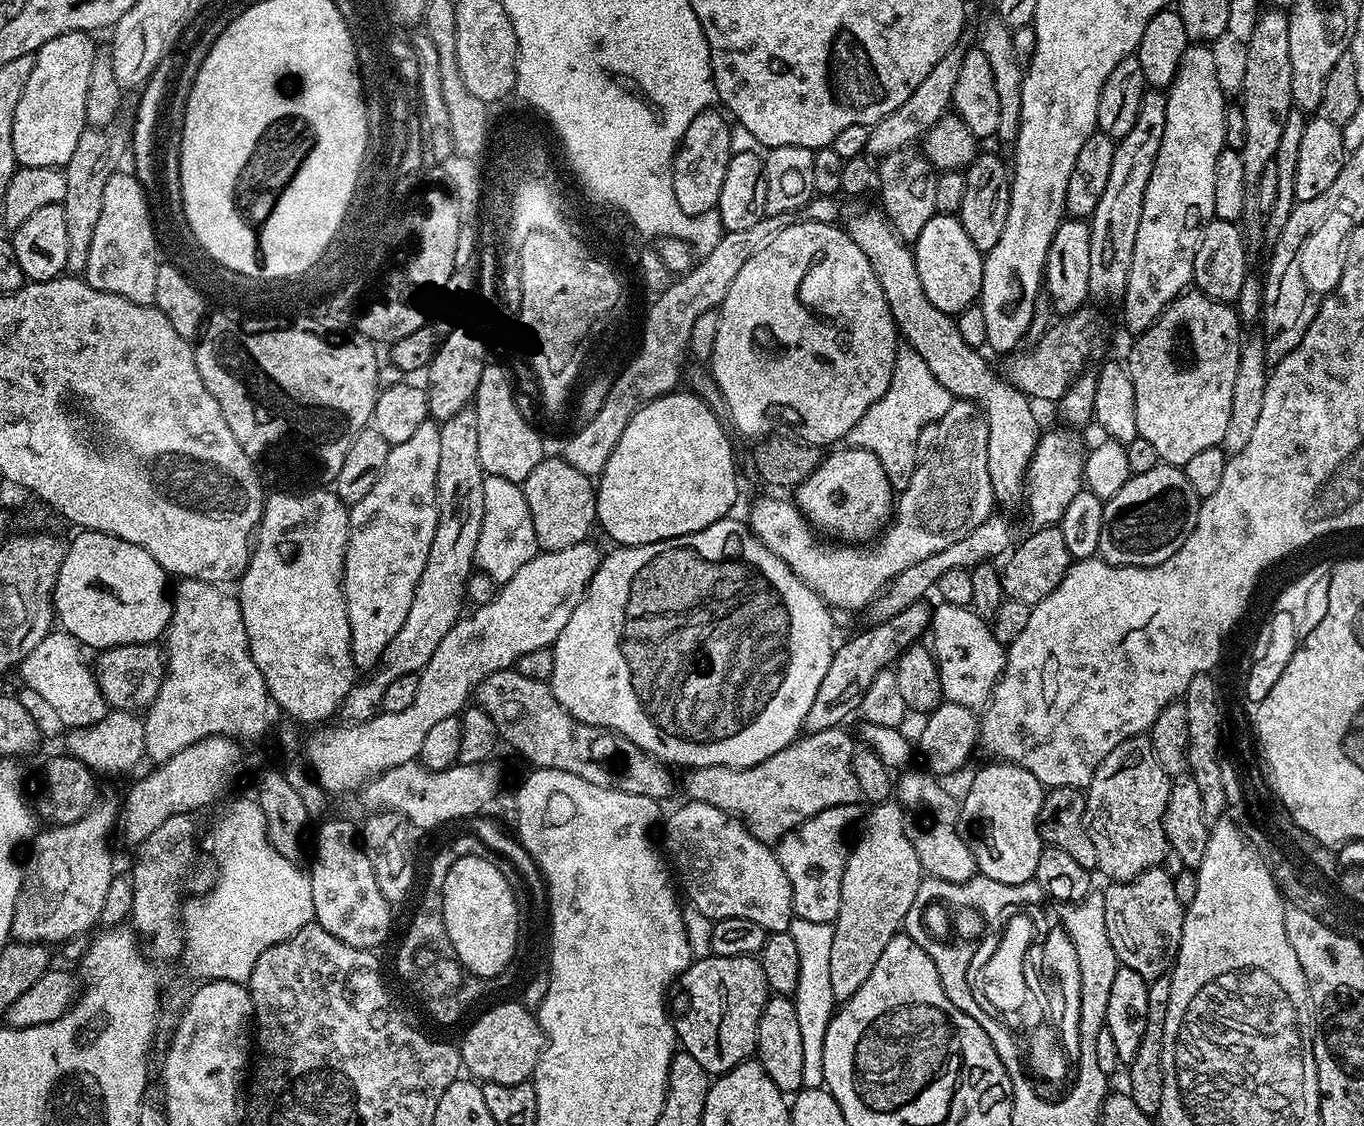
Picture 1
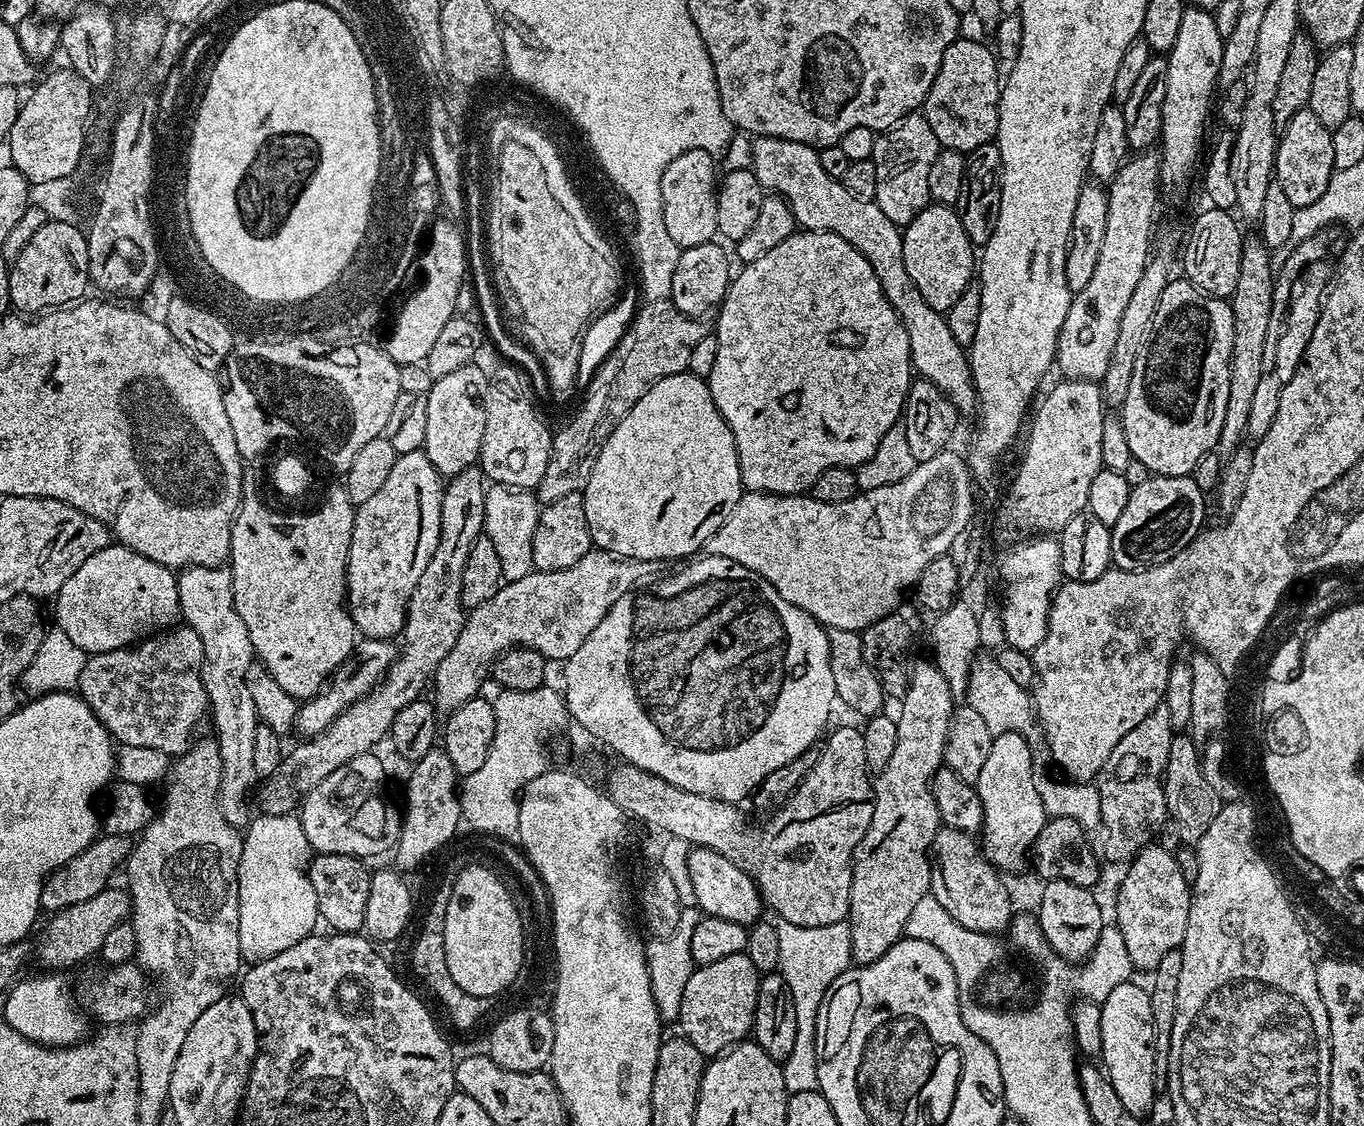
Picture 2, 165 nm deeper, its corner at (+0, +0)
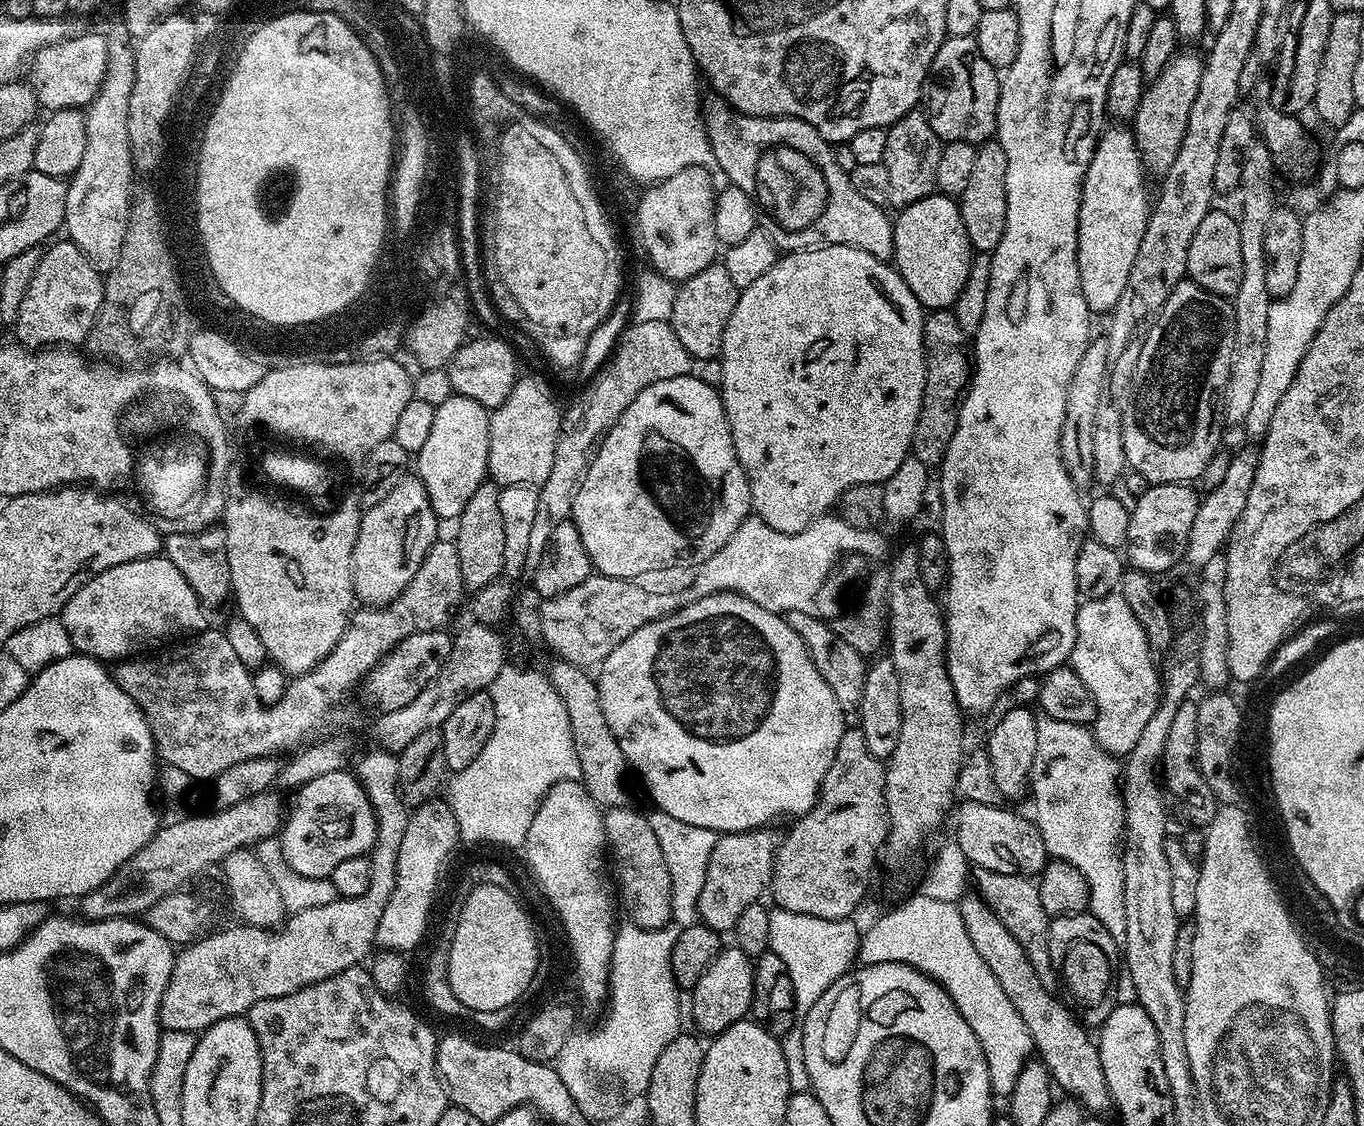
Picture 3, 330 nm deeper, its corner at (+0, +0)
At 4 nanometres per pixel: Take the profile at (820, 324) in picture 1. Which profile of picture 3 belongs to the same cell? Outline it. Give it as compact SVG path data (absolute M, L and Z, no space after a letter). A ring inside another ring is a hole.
M823 244L821 248L806 248L802 252L789 252L781 255L774 262L774 266L770 266L770 270L766 270L766 274L762 274L762 278L758 278L758 282L750 282L750 286L746 286L739 293L737 305L734 306L733 313L730 314L729 321L726 322L725 332L722 334L722 344L718 355L719 360L722 362L722 382L718 391L720 400L723 402L726 410L728 425L732 431L732 441L734 442L734 450L738 454L738 462L744 467L744 472L748 475L748 485L752 495L752 512L759 516L761 520L764 520L766 526L770 526L782 534L801 532L806 526L810 526L815 520L825 515L831 509L828 507L831 504L833 507L839 501L840 496L846 490L850 490L850 486L883 484L884 481L890 478L890 474L894 474L894 470L898 470L898 466L902 466L902 462L910 455L912 450L914 426L918 426L918 414L920 413L924 387L926 386L926 370L924 369L925 315L926 309L920 305L918 298L914 298L910 286L906 286L906 282L900 277L900 273L896 271L891 263L879 260L874 254L870 254L861 248L855 248L852 244Z

